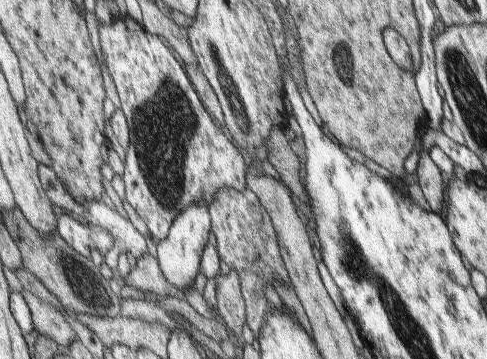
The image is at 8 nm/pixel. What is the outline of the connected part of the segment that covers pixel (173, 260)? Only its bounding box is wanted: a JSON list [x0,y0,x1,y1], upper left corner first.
[157,203,212,293]

